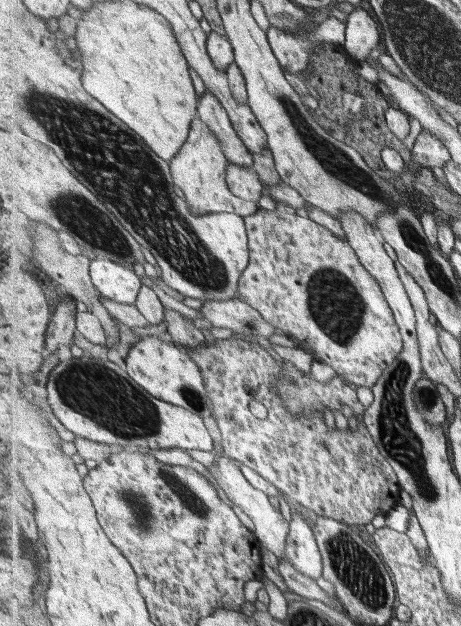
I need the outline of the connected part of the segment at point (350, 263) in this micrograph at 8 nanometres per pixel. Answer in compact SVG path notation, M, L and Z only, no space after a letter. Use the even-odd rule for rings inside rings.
M261 207L245 221L252 255L248 269L241 276L237 298L251 304L267 323L299 341L298 348L329 365L339 377L356 386L372 388L404 350L404 343L381 284L361 263L351 244L310 217L283 211Z

